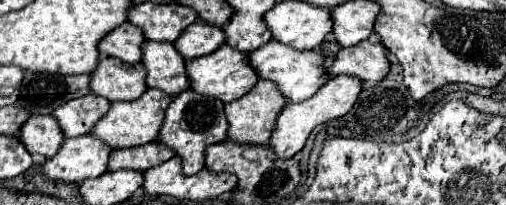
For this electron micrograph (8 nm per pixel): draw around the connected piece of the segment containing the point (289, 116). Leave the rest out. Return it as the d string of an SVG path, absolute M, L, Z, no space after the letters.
M334 76L312 98L308 98L308 100L304 100L300 104L284 106L282 112L278 114L278 118L276 118L276 126L274 126L272 136L268 140L270 150L278 158L292 158L296 152L300 152L304 148L306 138L314 130L314 126L318 126L322 122L328 122L332 118L344 116L354 106L360 90L362 90L362 82L358 78L352 78L352 76Z

